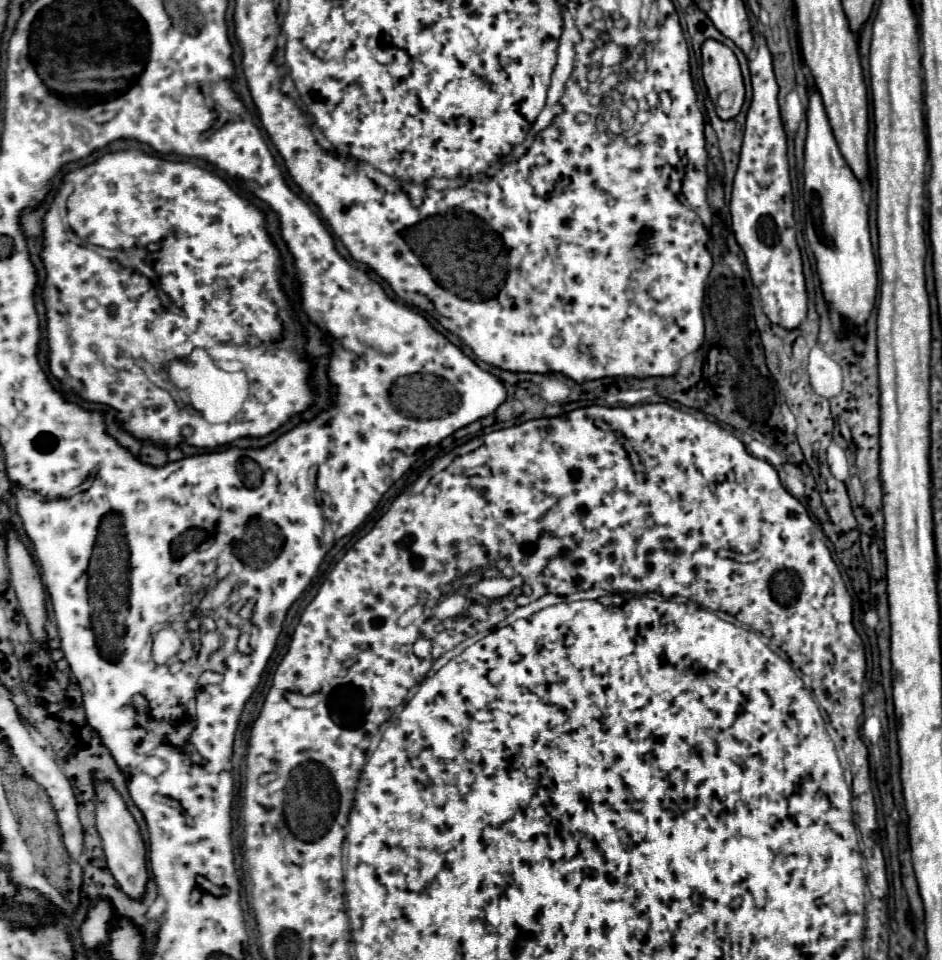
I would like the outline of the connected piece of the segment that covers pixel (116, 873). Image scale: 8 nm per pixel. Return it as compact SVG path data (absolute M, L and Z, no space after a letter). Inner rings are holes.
M99 780L95 784L95 792L97 792L97 830L103 840L107 868L113 874L113 878L119 882L119 888L131 900L141 900L147 892L149 876L147 876L147 866L145 866L145 844L139 834L139 826L135 824L133 816L129 814L119 792L109 782Z

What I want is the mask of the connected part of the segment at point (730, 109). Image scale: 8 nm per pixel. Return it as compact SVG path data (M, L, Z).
M707 40L701 48L701 68L709 98L721 120L733 120L745 100L743 76L731 48L717 40Z

